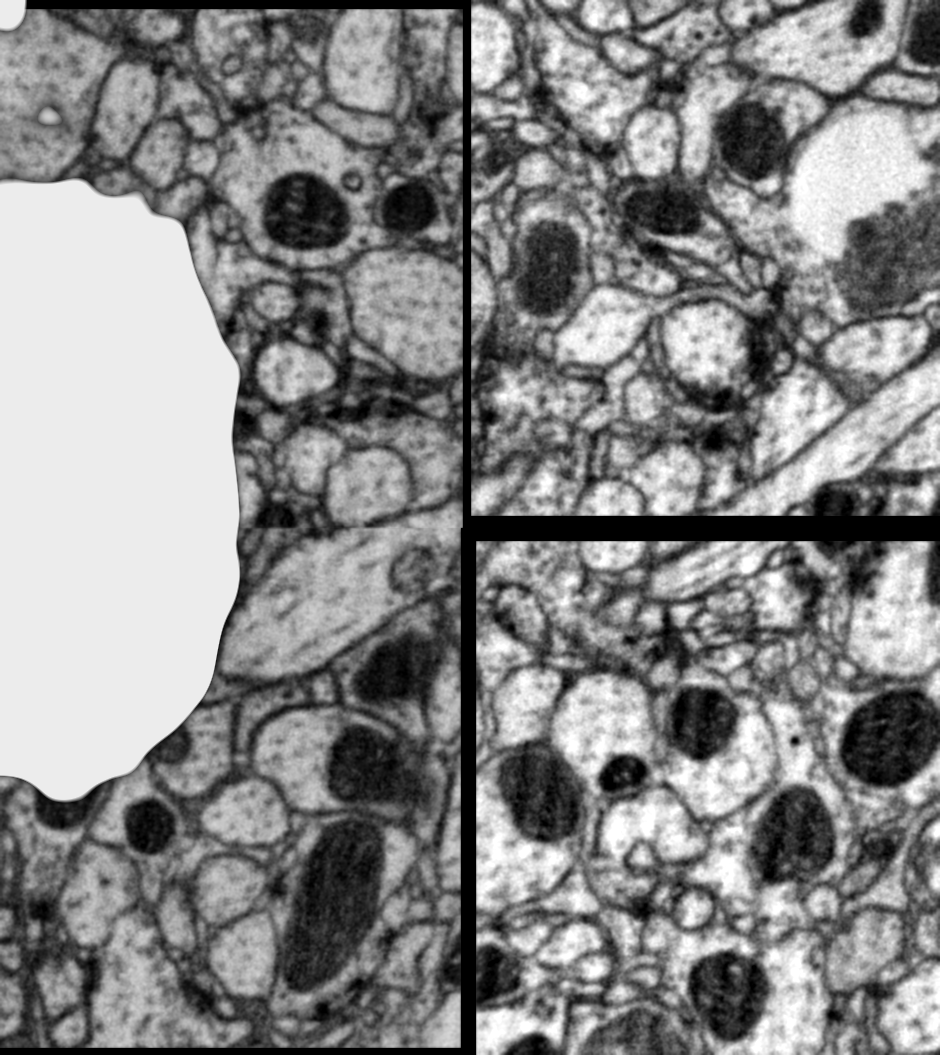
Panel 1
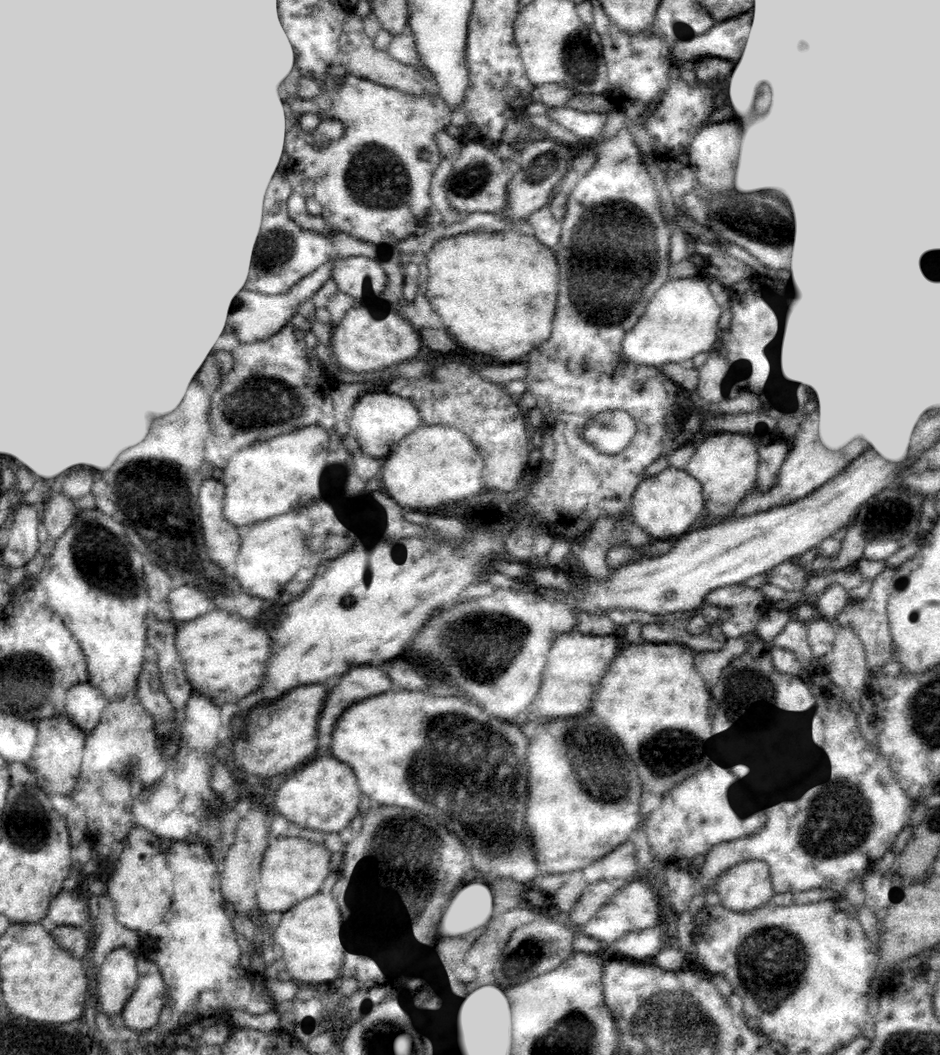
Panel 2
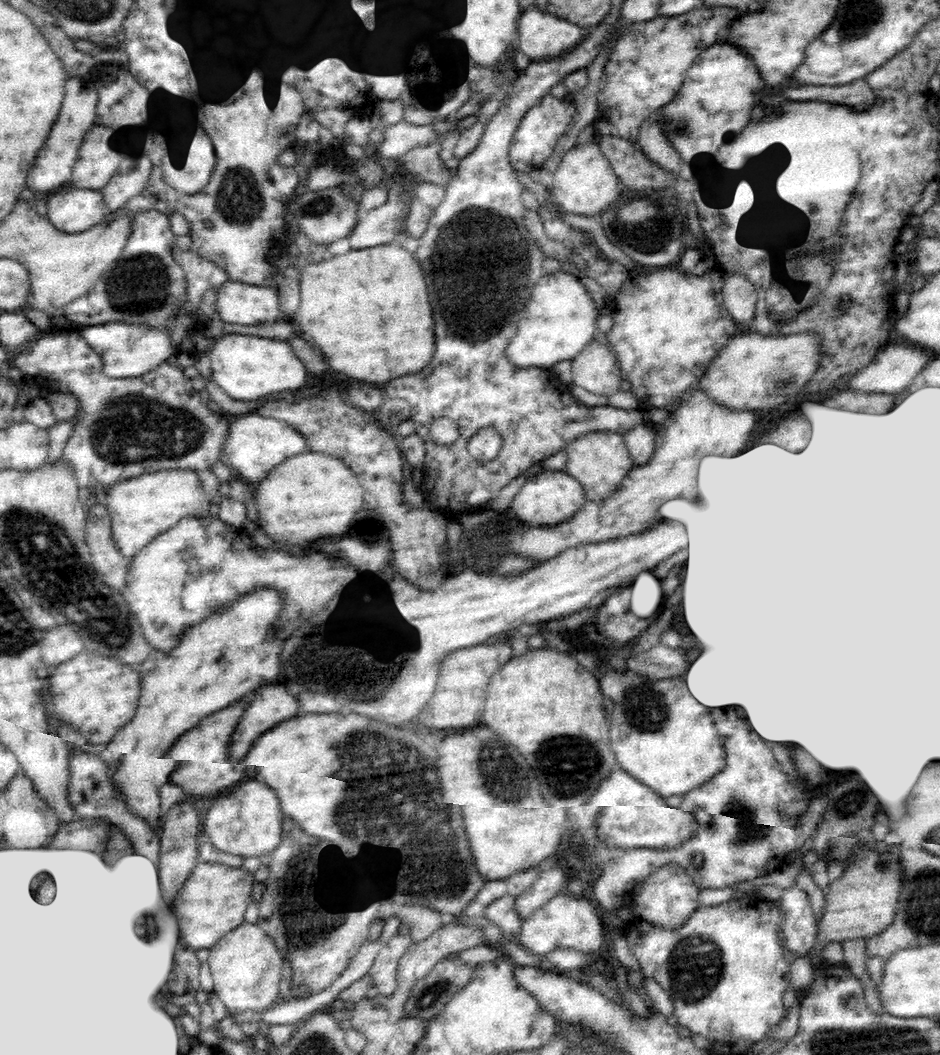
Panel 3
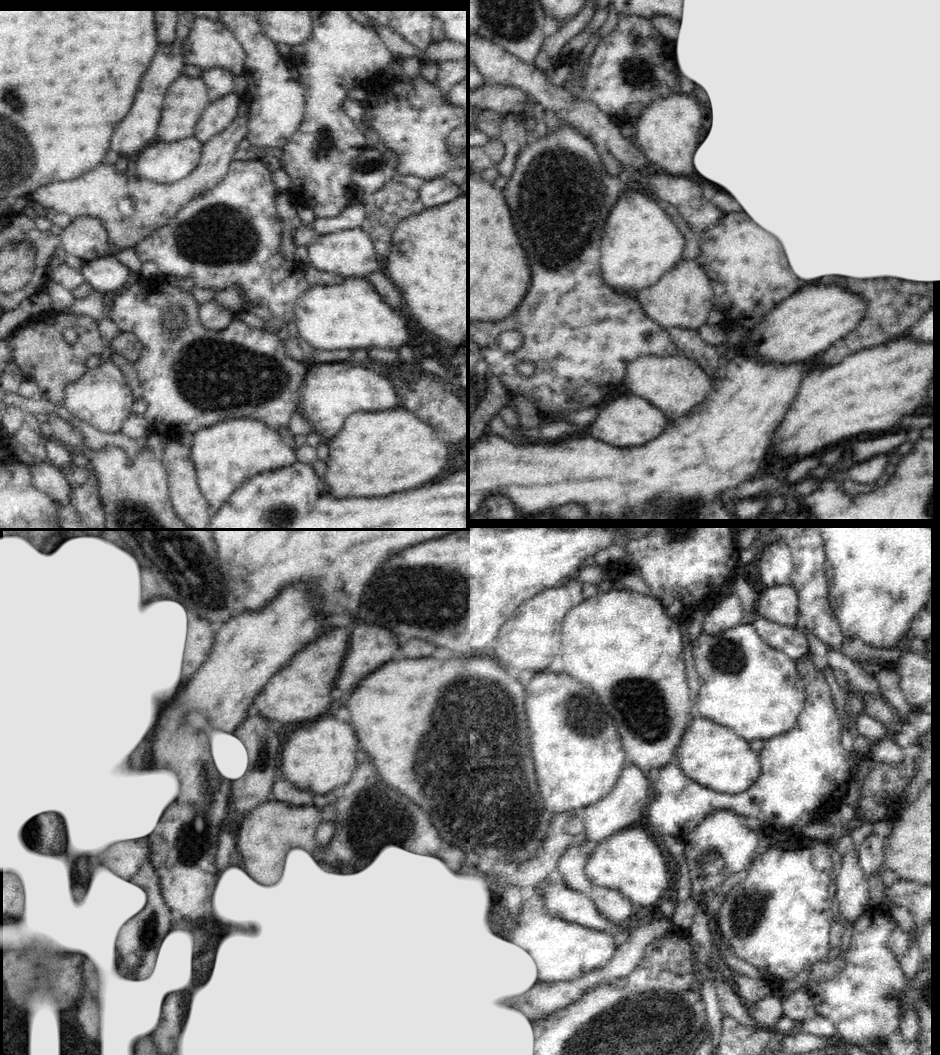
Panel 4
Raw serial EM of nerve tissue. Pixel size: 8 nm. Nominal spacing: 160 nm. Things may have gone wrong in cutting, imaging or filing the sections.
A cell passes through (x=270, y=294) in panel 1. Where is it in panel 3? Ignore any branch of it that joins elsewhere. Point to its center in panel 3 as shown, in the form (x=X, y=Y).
(x=243, y=305)

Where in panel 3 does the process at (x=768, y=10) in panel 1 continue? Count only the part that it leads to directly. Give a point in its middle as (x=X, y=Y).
(x=642, y=4)

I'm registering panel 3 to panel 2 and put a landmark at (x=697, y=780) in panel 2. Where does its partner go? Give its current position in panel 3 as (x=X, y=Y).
(x=592, y=783)

